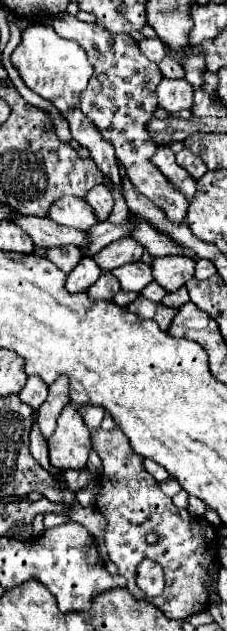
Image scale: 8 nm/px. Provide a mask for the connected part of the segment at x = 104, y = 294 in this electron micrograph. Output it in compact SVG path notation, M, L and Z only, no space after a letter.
M103 273L101 279L97 283L91 285L91 289L87 289L87 293L91 295L91 299L103 299L103 301L111 301L113 295L121 289L119 279L113 277L113 273Z

